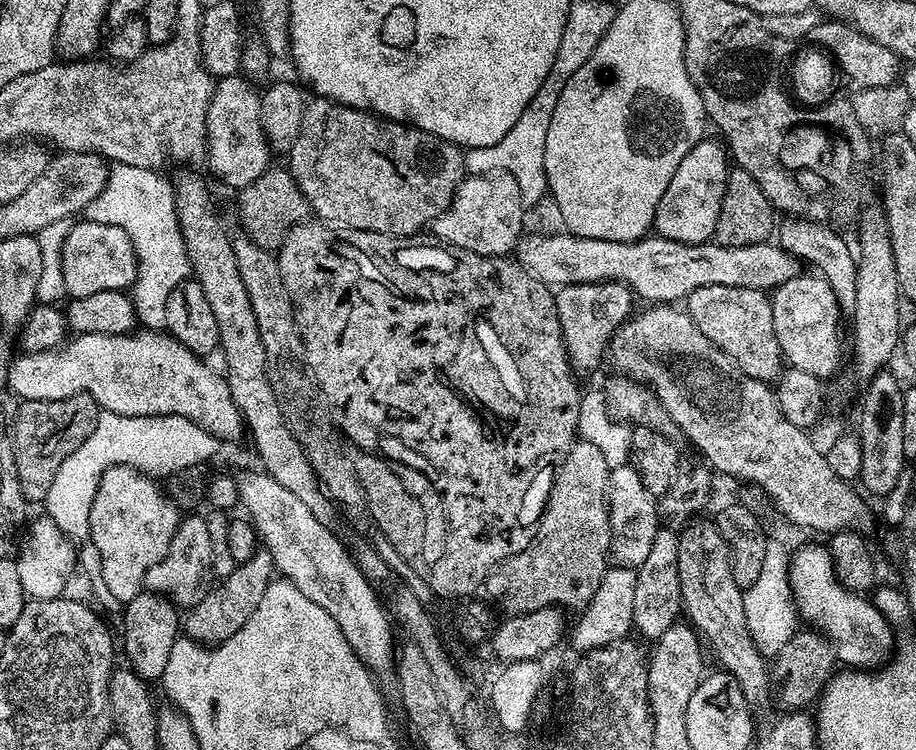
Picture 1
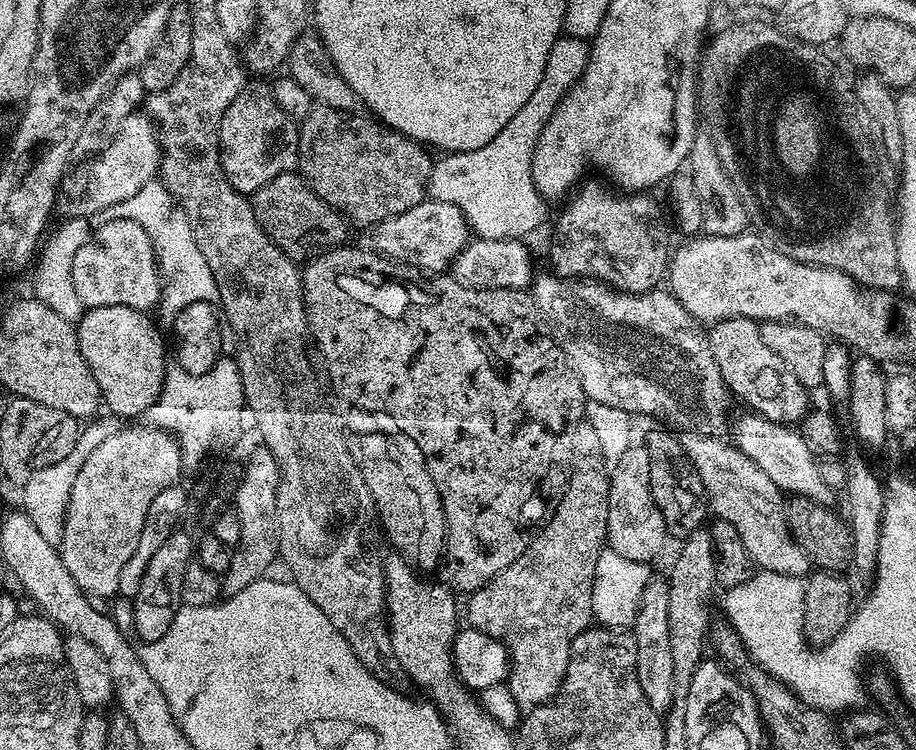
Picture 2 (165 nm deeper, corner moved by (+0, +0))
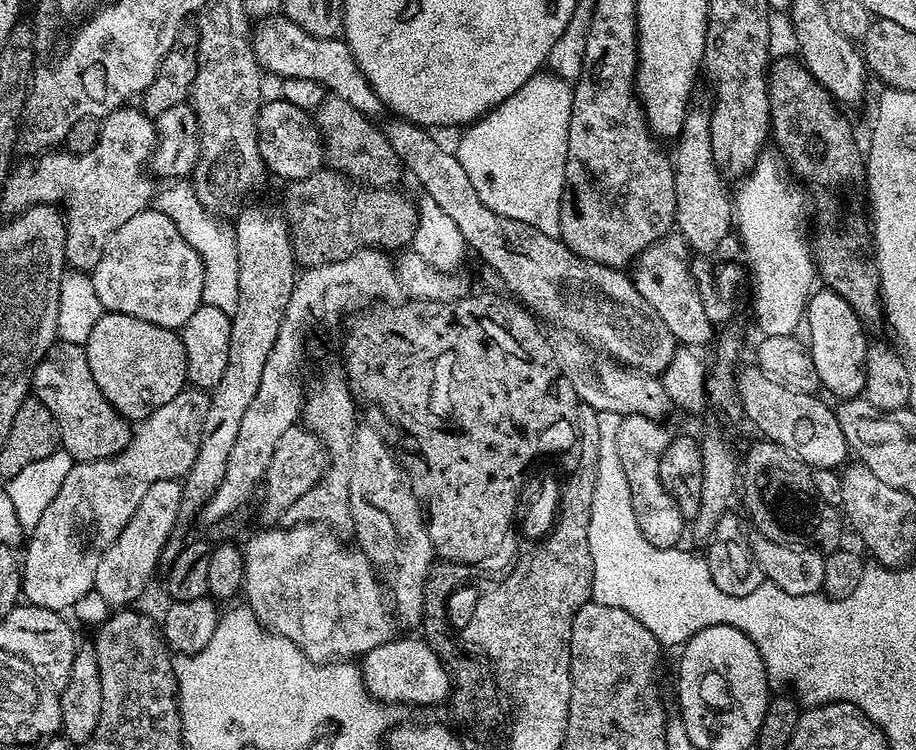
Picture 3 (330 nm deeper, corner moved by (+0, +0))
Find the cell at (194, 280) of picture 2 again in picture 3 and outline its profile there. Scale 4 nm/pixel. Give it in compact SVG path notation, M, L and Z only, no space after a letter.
M180 178L175 182L163 185L165 188L155 193L155 211L166 214L174 226L178 226L178 234L198 250L198 258L202 258L204 267L204 285L202 286L202 301L210 306L218 306L222 314L231 316L238 310L238 250L236 249L236 234L231 227L219 224L217 217L198 202L198 194L192 189L187 179Z

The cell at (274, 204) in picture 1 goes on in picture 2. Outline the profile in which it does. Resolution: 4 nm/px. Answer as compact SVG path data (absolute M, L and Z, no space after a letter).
M296 172L278 174L278 178L266 182L266 186L262 186L256 192L251 193L250 199L256 220L264 228L265 234L291 260L297 262L307 261L309 258L326 252L330 248L341 247L347 241L344 239L348 236L348 228L350 229L349 221L345 220L340 213L332 209L329 204L322 202L322 198L318 198L318 194L314 194L314 190L308 185L308 181L304 179L303 175L297 174Z

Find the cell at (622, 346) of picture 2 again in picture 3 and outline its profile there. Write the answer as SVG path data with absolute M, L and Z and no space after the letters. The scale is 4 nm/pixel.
M399 118L389 119L388 125L383 125L384 136L394 146L394 154L398 154L401 165L421 184L423 193L438 202L438 207L458 226L467 247L476 251L494 271L500 275L500 280L513 292L511 295L519 300L523 307L535 314L541 321L549 320L560 328L565 328L569 337L583 340L597 352L609 356L625 368L635 368L637 372L659 377L670 366L674 354L678 350L678 341L666 327L666 322L654 314L654 306L638 294L632 282L631 275L625 274L619 268L607 268L584 260L578 254L571 252L563 240L542 234L534 226L526 222L518 222L510 218L502 218L494 214L482 198L478 198L478 190L474 190L474 182L470 182L466 170L462 170L462 162L458 162L455 151L443 148L435 140L429 129L412 124L409 120Z

